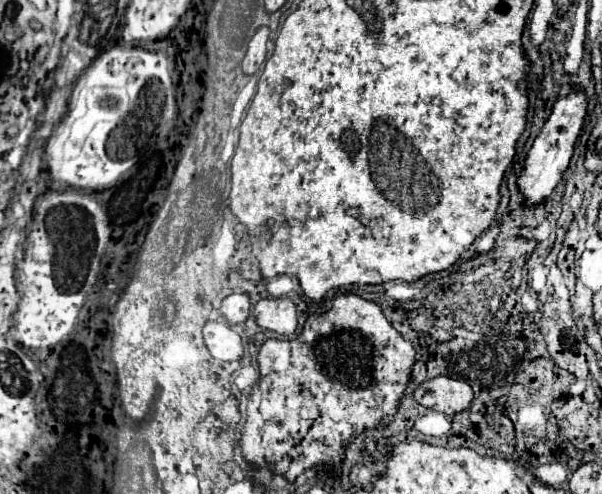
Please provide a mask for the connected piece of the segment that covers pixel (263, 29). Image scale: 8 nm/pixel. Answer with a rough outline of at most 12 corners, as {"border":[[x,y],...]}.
{"border":[[268,26],[250,38],[240,64],[244,74],[256,74],[266,60]]}

